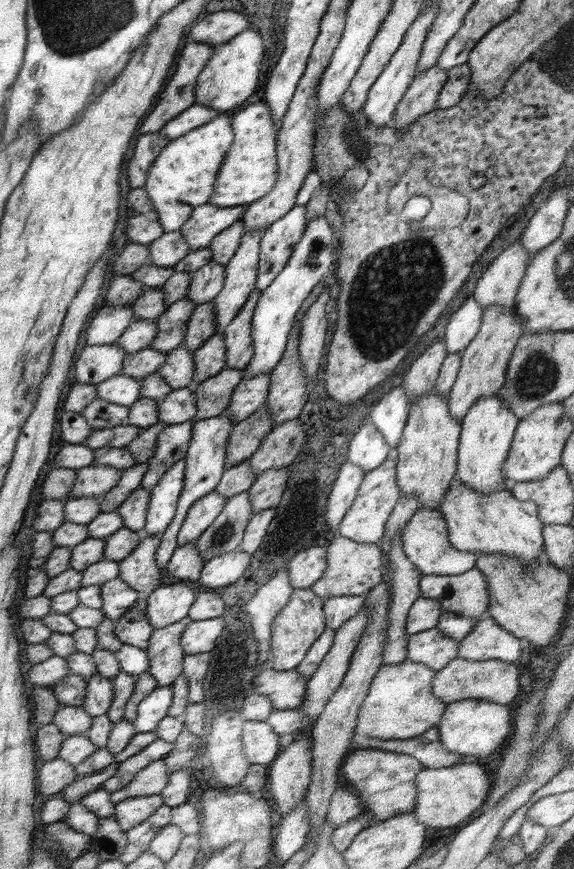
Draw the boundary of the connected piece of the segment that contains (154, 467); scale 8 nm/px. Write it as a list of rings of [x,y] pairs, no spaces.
[[[193,422],[169,425],[160,432],[153,457],[147,463],[147,473],[141,487],[149,491],[160,482],[168,468],[185,458],[192,438]]]

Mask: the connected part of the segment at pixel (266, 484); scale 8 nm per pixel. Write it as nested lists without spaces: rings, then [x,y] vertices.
[[[288,467],[270,469],[257,475],[257,479],[248,490],[253,512],[276,508],[282,496],[286,494],[287,484]]]

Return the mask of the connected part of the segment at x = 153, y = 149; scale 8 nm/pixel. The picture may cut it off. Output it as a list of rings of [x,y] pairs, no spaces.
[[[160,132],[139,134],[138,140],[134,142],[134,156],[128,160],[126,168],[130,188],[144,187],[152,163],[168,143],[168,137]]]

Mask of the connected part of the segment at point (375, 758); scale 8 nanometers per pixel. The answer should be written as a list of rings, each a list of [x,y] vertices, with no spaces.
[[[370,747],[357,749],[343,761],[339,770],[341,781],[355,790],[364,809],[370,810],[380,821],[397,814],[412,813],[417,797],[415,777],[424,770],[422,764],[412,757]]]

